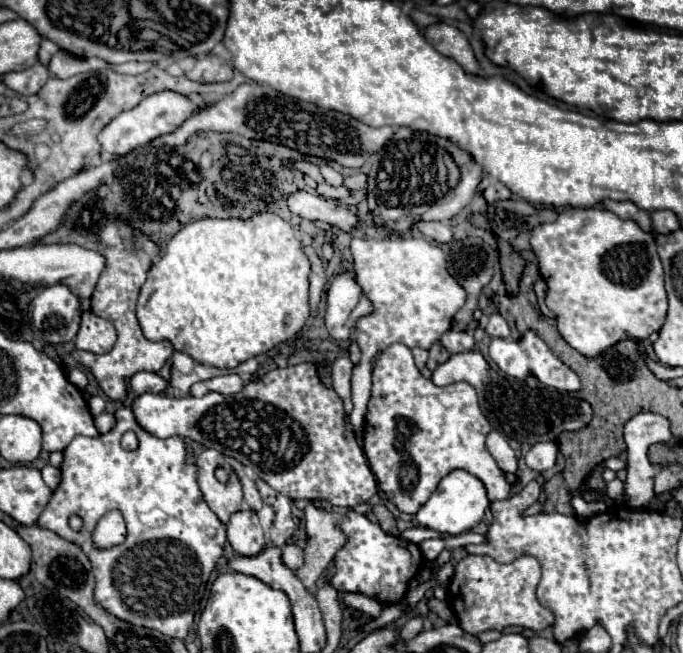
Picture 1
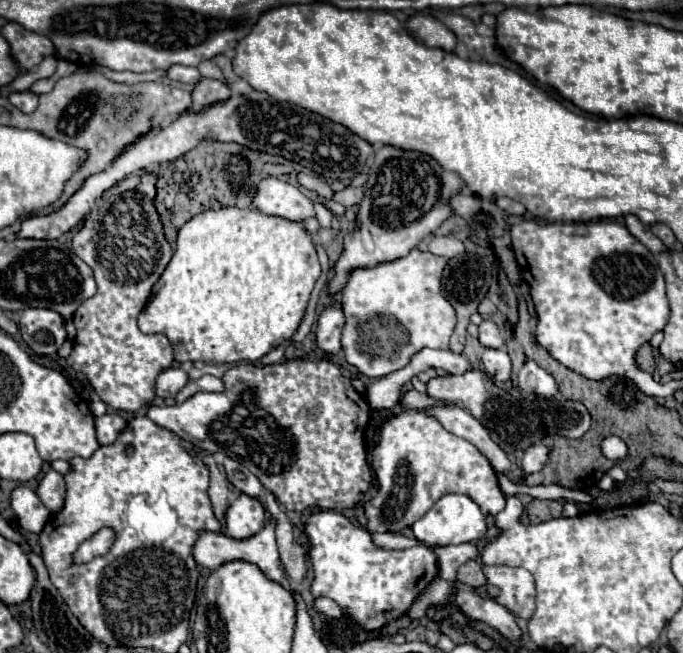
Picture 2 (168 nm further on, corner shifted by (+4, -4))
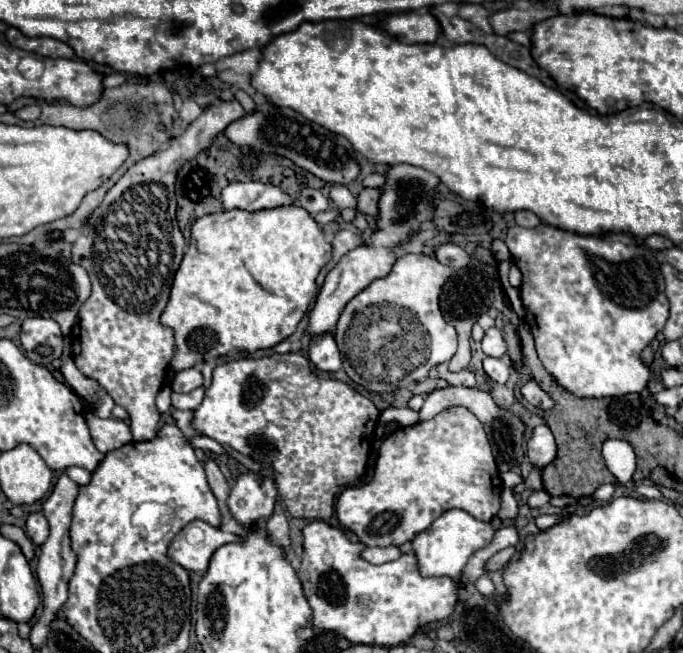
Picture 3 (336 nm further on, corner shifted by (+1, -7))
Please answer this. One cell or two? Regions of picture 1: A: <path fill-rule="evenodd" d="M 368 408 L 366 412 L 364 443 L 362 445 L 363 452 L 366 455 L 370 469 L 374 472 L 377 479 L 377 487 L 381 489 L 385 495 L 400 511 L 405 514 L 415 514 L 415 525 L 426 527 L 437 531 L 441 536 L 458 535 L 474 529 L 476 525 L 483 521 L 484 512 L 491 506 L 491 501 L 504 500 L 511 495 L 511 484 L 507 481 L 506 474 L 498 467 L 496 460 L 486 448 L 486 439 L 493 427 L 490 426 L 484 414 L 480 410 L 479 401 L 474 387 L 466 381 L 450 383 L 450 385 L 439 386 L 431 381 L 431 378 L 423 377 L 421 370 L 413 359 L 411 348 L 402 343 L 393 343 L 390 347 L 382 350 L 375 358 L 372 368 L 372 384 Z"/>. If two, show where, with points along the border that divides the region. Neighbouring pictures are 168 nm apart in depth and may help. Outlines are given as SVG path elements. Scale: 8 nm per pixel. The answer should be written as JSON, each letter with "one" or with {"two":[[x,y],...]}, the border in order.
{"A":{"two":[[490,501],[482,481],[475,474],[463,468],[453,468],[437,483],[414,513]]}}

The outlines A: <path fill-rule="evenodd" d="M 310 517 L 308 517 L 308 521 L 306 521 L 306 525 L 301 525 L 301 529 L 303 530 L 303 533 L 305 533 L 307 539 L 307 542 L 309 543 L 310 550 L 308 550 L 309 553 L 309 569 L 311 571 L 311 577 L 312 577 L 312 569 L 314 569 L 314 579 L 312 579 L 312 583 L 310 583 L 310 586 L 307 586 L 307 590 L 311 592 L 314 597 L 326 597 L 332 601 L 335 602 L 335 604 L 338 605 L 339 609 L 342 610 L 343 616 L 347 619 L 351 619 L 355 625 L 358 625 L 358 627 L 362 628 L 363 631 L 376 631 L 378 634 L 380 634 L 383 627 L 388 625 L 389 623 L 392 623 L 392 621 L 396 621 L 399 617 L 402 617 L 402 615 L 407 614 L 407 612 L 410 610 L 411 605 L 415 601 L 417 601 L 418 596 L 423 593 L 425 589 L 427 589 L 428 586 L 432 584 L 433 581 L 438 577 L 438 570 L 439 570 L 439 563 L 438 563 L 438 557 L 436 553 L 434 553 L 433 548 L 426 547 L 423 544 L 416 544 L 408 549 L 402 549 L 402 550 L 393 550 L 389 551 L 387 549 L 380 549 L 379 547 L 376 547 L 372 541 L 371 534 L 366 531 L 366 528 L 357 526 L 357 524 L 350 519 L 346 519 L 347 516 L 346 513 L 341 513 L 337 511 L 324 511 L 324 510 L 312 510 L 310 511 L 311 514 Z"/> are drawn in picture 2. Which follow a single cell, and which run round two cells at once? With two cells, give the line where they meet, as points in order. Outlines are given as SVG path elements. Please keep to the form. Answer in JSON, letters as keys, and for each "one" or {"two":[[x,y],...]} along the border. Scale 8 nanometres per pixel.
{"A":"one"}

